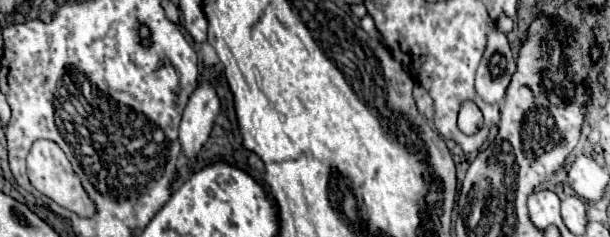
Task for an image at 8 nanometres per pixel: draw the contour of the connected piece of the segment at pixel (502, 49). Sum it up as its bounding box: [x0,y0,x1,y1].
[476,30,516,102]

